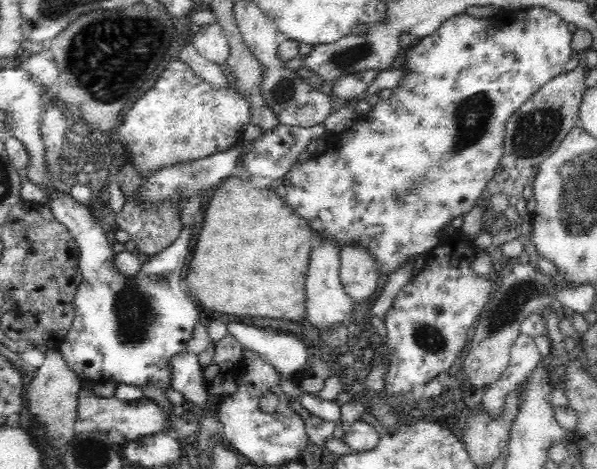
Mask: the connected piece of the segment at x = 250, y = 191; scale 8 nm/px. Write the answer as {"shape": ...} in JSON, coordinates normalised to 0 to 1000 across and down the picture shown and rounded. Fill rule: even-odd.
{"shape":[[[387,375],[375,382],[372,394],[362,405],[362,412],[352,424],[345,441],[345,454],[342,454],[342,480],[338,480],[338,493],[328,510],[328,522],[325,522],[325,544],[322,544],[322,557],[315,565],[315,586],[312,586],[312,603],[318,612],[323,631],[332,642],[333,657],[342,650],[345,663],[369,663],[369,667],[379,667],[379,672],[389,672],[395,680],[415,682],[422,676],[451,676],[456,680],[477,680],[482,684],[503,687],[511,674],[511,616],[509,599],[513,595],[513,578],[516,578],[516,548],[521,539],[521,501],[524,490],[513,471],[503,465],[491,448],[482,439],[482,433],[476,429],[457,403],[430,403],[429,397],[422,399],[420,386],[412,382],[400,382]]]}

